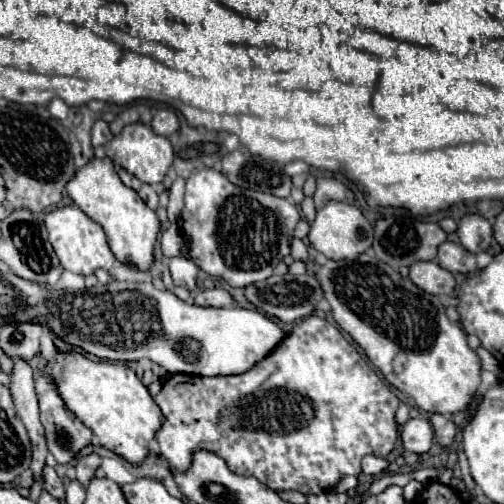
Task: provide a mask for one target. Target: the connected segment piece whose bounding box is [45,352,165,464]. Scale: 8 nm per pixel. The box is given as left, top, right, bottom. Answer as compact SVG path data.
M57 352L57 360L49 362L45 370L53 374L67 408L97 436L99 446L115 452L129 464L141 464L147 458L149 444L165 418L131 368L121 362L89 360L79 352Z

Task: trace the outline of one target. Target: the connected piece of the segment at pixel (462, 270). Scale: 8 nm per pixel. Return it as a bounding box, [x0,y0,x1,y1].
[439,242,477,276]

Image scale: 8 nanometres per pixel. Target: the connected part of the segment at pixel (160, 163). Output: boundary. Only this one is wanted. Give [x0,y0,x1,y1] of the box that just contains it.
[103,124,173,184]

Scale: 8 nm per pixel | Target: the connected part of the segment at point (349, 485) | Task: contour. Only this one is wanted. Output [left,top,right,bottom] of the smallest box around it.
[329,476,357,494]

